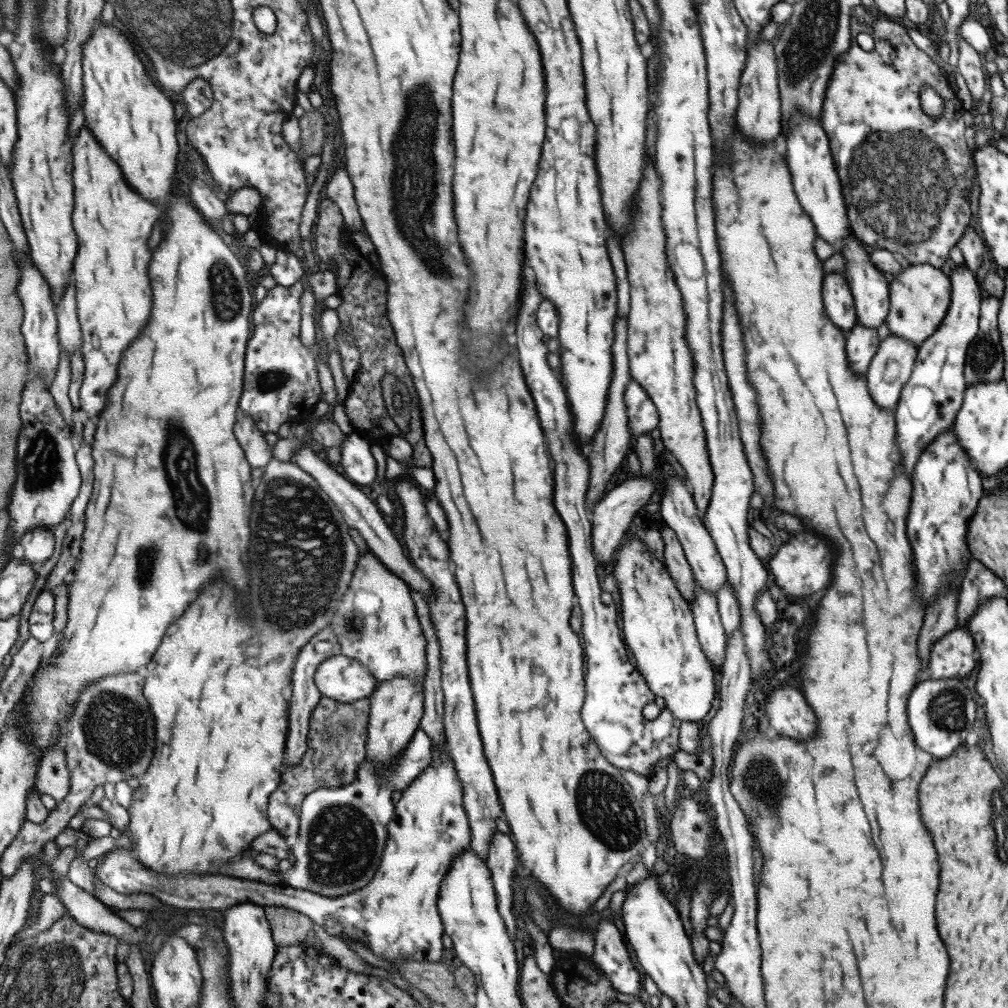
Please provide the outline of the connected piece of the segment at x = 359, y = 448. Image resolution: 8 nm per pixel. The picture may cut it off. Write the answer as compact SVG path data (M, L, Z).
M353 429L341 446L341 463L345 476L354 483L370 484L375 478L375 460L363 437Z

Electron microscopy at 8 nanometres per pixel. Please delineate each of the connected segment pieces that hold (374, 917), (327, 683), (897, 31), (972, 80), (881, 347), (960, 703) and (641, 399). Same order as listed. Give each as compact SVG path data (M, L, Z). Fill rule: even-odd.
M437 747L431 748L431 754L429 766L426 766L424 772L409 783L408 788L400 792L400 799L395 805L395 816L388 822L387 845L384 847L383 856L380 858L379 868L376 869L375 876L367 885L363 885L361 890L351 894L326 897L310 890L265 884L228 875L189 874L185 876L155 872L145 866L131 849L117 846L114 846L108 855L100 858L96 873L103 884L116 892L121 894L149 893L159 898L163 903L179 909L224 912L245 901L270 908L285 906L287 909L291 908L296 912L307 914L328 934L340 935L342 938L350 939L353 942L360 942L365 948L369 948L373 954L388 961L392 967L395 959L418 960L428 963L440 961L442 954L446 952L442 945L443 925L436 909L440 882L448 873L448 868L452 865L454 858L470 846L470 828L462 805L462 786L457 778L452 758L447 751L442 751Z
M343 654L328 658L316 672L316 685L323 697L355 703L373 694L378 682L357 659Z
M861 8L857 12L851 14L849 32L851 33L852 39L850 40L849 48L836 57L835 62L833 63L821 108L820 126L828 136L829 152L834 164L834 169L837 170L837 174L849 174L847 186L840 186L840 189L844 200L846 216L849 220L849 227L851 227L852 233L870 251L877 249L891 251L892 253L895 253L904 264L912 265L929 263L931 266L939 269L941 264L947 260L949 250L951 250L953 246L956 246L956 242L958 241L958 238L961 238L964 229L972 223L969 201L966 201L965 197L961 197L961 192L963 192L963 190L966 190L970 194L971 176L974 170L972 167L973 160L967 150L965 139L963 139L963 130L965 130L965 126L962 119L962 104L956 94L951 92L947 74L941 68L937 67L937 65L931 61L931 58L928 55L925 55L925 52L913 45L911 39L907 36L905 27L887 17L872 16L870 24L859 23L856 17L859 13L865 11L866 10ZM859 32L869 34L874 40L874 47L871 51L863 51L859 45L857 45L855 36L856 34L859 34ZM921 84L928 84L929 87L933 89L933 92L943 99L943 110L941 110L941 116L939 116L939 118L929 118L929 116L925 116L921 111L919 103Z
M963 39L958 41L958 61L955 70L961 74L965 86L969 89L969 96L977 106L977 101L985 92L987 76L983 74L979 53Z
M891 334L879 341L865 374L868 393L877 406L894 410L917 349L908 340Z
M925 679L909 693L906 717L915 744L935 759L947 758L964 742L975 720L975 703L971 692L960 679Z
M629 379L623 391L623 402L627 415L627 428L633 436L650 432L658 426L658 414L655 405L645 394L636 380Z

